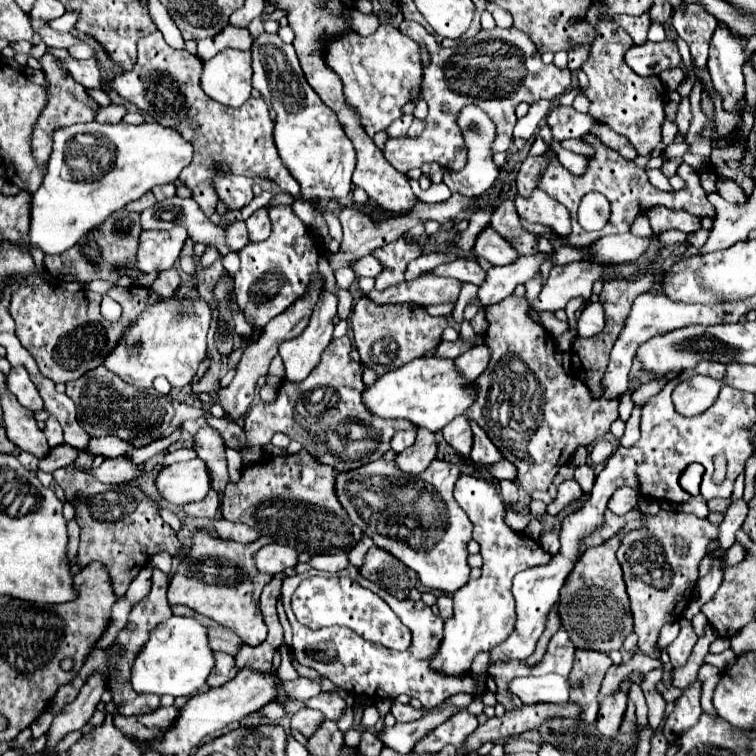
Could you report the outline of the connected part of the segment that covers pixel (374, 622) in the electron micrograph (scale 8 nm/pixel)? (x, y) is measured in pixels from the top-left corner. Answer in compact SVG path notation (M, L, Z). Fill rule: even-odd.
M338 576L306 578L292 596L292 610L298 622L306 624L312 630L338 624L338 626L352 628L362 638L380 642L384 646L410 646L412 644L412 632L396 618L396 614L387 603L372 590L362 588L352 578L342 578L342 576L340 578Z

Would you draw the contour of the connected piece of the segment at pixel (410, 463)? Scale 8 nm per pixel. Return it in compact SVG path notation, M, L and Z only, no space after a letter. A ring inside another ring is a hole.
M420 428L414 446L410 446L408 450L396 454L396 466L406 472L406 474L420 474L424 472L430 462L436 458L436 442L434 442L434 434L430 430Z

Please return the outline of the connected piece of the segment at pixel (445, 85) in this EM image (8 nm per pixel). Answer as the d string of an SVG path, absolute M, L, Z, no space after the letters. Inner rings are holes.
M404 20L398 28L414 42L428 46L430 54L430 64L424 66L422 78L422 98L428 102L428 126L418 138L388 138L384 146L386 160L404 174L410 168L420 168L430 162L438 162L450 172L464 168L468 152L464 150L464 134L460 134L460 128L456 126L456 114L460 114L464 106L480 106L494 120L496 142L492 142L492 152L506 152L512 144L512 128L518 120L514 112L516 104L520 98L524 100L522 90L526 90L526 102L532 104L540 98L558 98L572 82L572 72L568 68L562 70L554 64L544 64L534 42L516 28L480 30L474 38L468 38L454 48L440 46L418 22Z

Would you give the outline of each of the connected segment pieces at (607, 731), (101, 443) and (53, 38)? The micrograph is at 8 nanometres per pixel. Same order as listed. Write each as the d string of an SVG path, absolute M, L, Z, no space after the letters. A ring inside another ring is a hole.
M616 692L614 696L608 696L602 704L600 704L600 712L598 712L598 720L596 720L596 728L600 734L608 736L608 738L616 738L620 732L620 722L624 718L624 710L626 710L626 692Z
M100 436L100 438L92 438L92 442L88 444L86 452L92 456L106 456L106 458L116 458L120 454L126 454L132 450L132 442L122 440L118 436Z
M44 24L38 34L42 36L42 40L46 42L46 46L50 48L70 48L70 46L76 46L76 44L82 44L82 40L70 32L58 32L58 30L52 30L48 24Z

